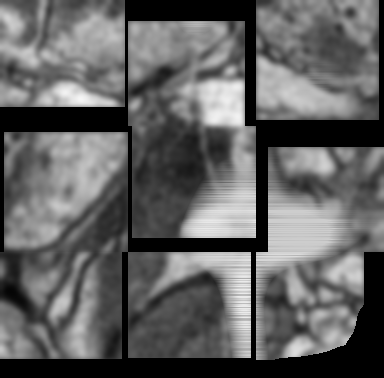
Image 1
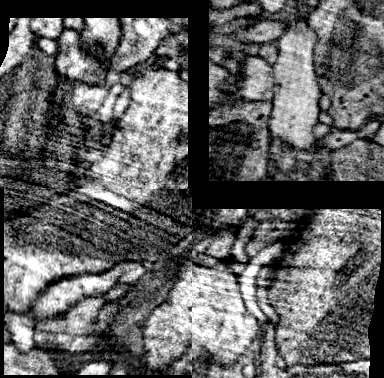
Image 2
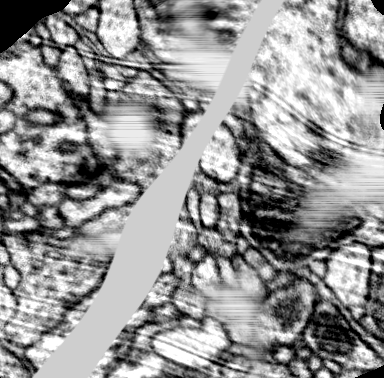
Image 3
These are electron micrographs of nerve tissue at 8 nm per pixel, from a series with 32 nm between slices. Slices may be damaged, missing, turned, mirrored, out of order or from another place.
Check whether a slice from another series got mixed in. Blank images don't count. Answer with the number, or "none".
3

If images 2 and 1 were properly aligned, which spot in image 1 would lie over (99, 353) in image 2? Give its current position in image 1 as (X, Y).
(9, 268)

